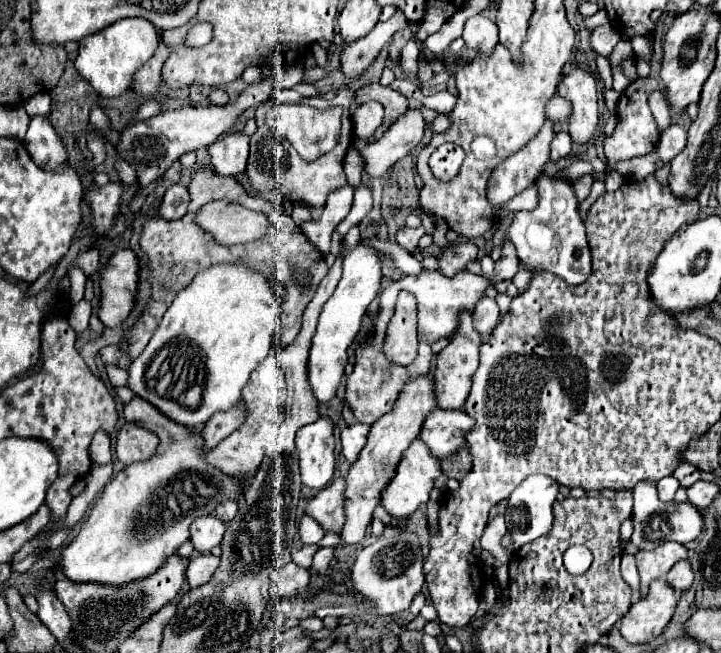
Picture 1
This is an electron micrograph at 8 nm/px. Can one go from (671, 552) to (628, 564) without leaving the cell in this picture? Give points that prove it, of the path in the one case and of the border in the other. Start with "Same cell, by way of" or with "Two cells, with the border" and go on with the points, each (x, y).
Two cells, with the border (635, 555), (635, 560), (637, 561), (637, 568), (639, 571), (639, 578), (641, 578), (641, 597)

